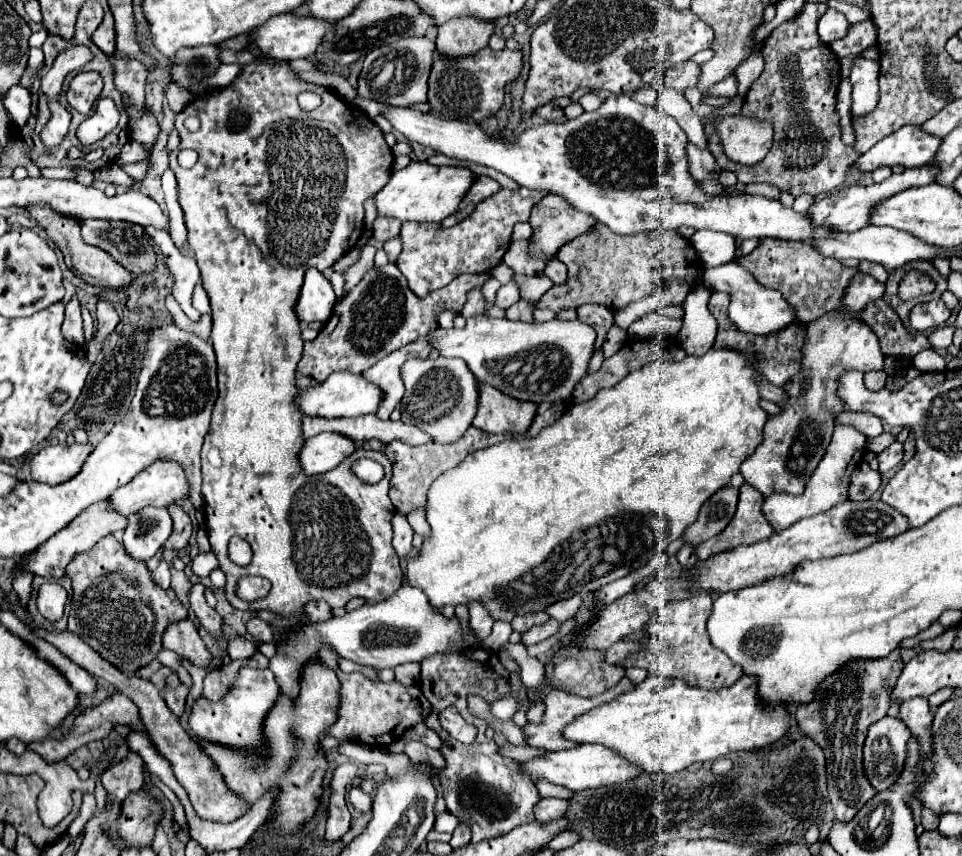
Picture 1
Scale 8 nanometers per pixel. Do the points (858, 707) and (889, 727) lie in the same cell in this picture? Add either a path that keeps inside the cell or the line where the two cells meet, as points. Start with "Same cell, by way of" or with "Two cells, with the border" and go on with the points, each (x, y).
Two cells, with the border (876, 793), (875, 788), (873, 788), (873, 785), (865, 776), (862, 751), (869, 726), (887, 715)

